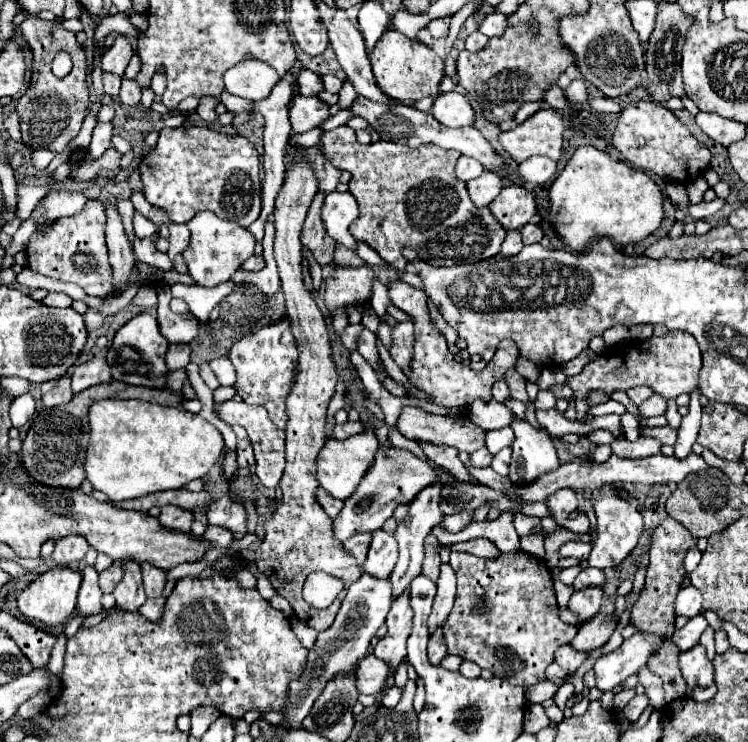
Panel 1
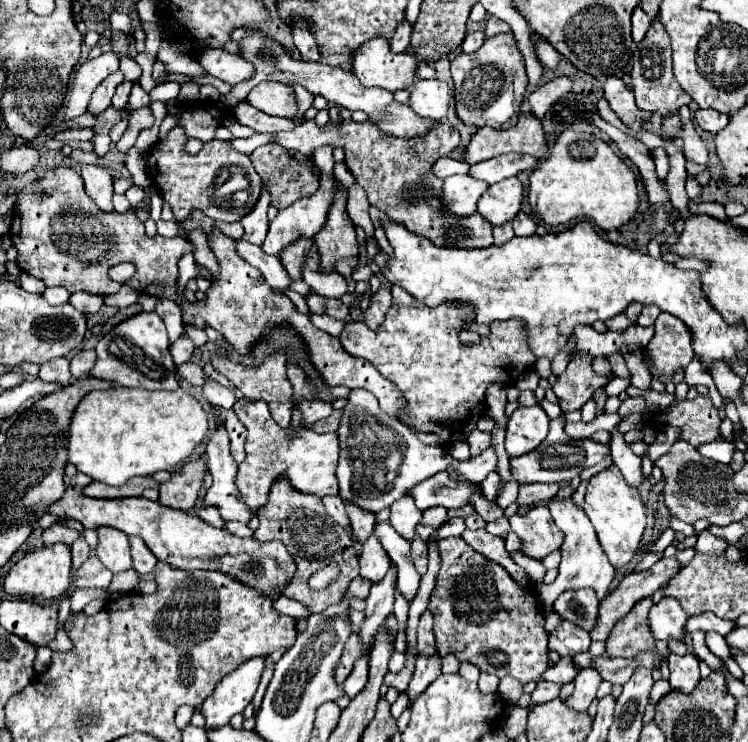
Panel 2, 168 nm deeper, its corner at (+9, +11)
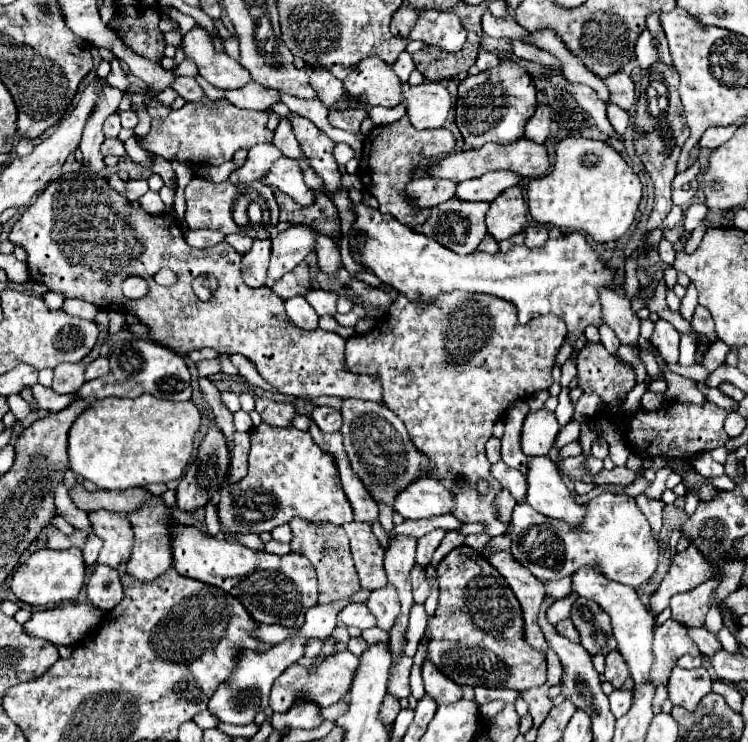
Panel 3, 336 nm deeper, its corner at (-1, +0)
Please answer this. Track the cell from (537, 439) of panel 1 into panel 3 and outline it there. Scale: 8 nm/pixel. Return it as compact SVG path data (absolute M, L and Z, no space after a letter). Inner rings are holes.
M540 409L540 411L528 413L522 427L522 451L528 457L548 455L558 431L560 431L560 425L552 411Z

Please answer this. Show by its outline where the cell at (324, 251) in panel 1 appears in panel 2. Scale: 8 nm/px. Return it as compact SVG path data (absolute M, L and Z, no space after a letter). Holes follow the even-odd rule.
M296 240L296 244L290 244L282 252L282 264L292 280L302 278L302 264L306 262L306 254L310 254L314 246L314 240Z

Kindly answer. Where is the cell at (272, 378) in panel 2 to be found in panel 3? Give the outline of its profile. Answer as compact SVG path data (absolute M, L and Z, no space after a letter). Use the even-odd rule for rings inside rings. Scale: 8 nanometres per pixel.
M256 399L256 411L264 423L274 427L290 427L290 421L296 415L292 403L276 403L270 399Z

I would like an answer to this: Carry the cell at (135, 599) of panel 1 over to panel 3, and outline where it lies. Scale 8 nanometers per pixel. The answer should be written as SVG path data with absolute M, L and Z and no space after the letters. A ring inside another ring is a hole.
M92 511L88 513L88 519L94 533L104 541L98 563L118 569L132 553L134 535L130 521L114 511Z

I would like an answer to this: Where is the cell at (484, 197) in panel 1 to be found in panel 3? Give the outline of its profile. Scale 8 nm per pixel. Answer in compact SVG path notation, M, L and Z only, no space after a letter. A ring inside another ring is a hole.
M452 197L446 203L434 207L426 223L420 223L418 227L412 227L412 229L422 231L424 235L442 243L450 251L476 251L476 247L486 235L486 223L484 223L486 211L488 211L488 203L484 201L460 201Z

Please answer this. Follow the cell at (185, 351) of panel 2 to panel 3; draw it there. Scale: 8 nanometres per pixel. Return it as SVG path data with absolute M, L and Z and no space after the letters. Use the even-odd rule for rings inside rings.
M206 359L206 361L198 361L198 363L196 363L196 367L198 367L200 377L216 375L216 373L220 373L220 371L222 371L222 367L220 367L218 359Z

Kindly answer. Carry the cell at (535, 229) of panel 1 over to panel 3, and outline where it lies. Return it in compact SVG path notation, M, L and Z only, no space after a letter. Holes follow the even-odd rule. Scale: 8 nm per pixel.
M530 225L526 229L526 247L540 247L548 239L548 229L542 225Z

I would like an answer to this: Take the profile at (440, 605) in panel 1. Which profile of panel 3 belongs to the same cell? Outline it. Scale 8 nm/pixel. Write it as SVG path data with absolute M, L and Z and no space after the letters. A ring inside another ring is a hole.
M428 661L422 667L422 679L424 679L426 695L430 695L438 705L442 705L442 703L454 703L454 701L462 699L462 689L454 681L450 681L448 677L444 677Z

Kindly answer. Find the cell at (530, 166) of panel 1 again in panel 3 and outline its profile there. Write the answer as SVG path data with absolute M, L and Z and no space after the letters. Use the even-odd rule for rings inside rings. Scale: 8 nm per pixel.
M494 171L476 179L468 179L462 181L456 187L454 197L464 199L464 201L492 201L494 197L498 197L502 191L506 191L508 187L518 185L520 177L510 173L510 171Z

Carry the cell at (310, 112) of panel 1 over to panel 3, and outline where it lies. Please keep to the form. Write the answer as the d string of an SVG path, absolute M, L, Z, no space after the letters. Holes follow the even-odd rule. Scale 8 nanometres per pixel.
M246 83L246 87L240 87L240 89L234 89L234 91L226 91L226 99L240 107L240 109L270 109L276 101L280 101L278 97L278 91L274 89L268 89L268 87L262 87L260 83Z

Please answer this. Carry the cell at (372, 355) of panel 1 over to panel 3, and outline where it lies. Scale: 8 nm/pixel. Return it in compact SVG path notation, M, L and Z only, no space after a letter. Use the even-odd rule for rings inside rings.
M310 289L304 297L314 309L318 315L334 315L336 313L336 299L338 295L336 293L330 293L330 291L320 291L320 289Z

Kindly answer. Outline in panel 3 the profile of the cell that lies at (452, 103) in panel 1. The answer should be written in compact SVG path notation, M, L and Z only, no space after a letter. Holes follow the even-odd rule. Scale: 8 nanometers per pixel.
M424 81L422 85L406 85L402 89L406 115L410 123L418 129L436 129L442 127L448 111L452 107L452 99L446 87L434 81Z

